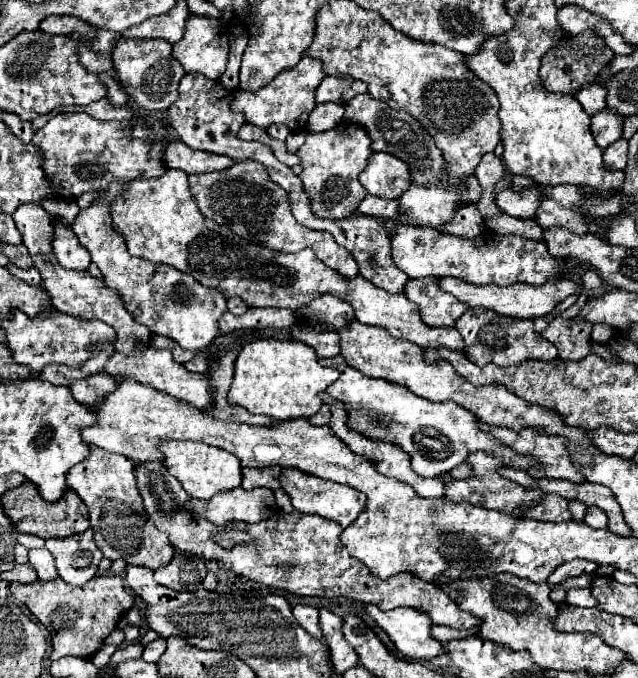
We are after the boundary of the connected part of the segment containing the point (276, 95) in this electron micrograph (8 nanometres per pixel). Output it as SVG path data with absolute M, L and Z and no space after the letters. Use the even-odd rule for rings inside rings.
M300 59L300 63L296 67L292 67L290 71L284 71L282 75L276 75L274 81L270 81L266 87L262 87L262 91L236 91L234 99L230 101L232 111L242 113L246 123L254 123L262 129L268 129L274 123L284 123L288 125L290 131L306 131L306 121L310 111L316 107L314 101L314 93L318 83L322 81L322 63L314 61L314 59Z

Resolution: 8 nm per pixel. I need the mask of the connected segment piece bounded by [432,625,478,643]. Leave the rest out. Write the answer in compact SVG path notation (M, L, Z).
M432 625L432 637L438 639L440 643L446 643L446 641L452 641L452 639L470 637L470 635L478 635L478 631L458 631L458 629L450 629L450 627Z

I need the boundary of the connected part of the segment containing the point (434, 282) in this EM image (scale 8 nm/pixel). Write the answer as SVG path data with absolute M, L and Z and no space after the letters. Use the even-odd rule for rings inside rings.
M432 277L410 279L404 293L420 307L422 321L430 327L454 327L456 319L470 309L452 295L440 291L438 279Z

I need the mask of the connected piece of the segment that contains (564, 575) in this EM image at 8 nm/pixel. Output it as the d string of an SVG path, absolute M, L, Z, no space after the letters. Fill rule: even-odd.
M574 559L574 561L562 563L554 573L550 573L550 577L546 581L548 581L548 585L556 587L564 579L568 579L568 577L578 577L578 575L584 575L584 573L594 573L596 567L598 567L596 563L590 563L590 561L584 561L584 559Z

